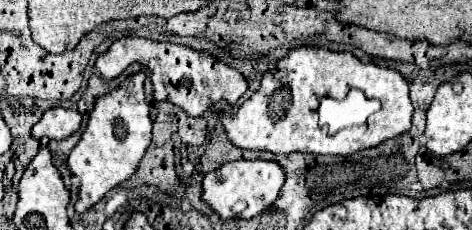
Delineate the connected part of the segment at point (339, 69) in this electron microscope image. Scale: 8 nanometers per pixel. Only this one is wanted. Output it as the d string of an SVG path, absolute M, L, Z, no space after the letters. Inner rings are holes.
M292 49L286 59L278 61L272 73L264 75L260 89L238 109L234 117L222 117L228 139L250 151L270 153L314 153L314 155L352 155L360 149L380 145L410 129L412 103L408 97L408 81L390 67L362 63L350 53L332 53L326 49ZM350 89L364 89L366 97L380 99L382 109L370 117L358 139L338 139L316 127L316 97L332 95L344 99Z

